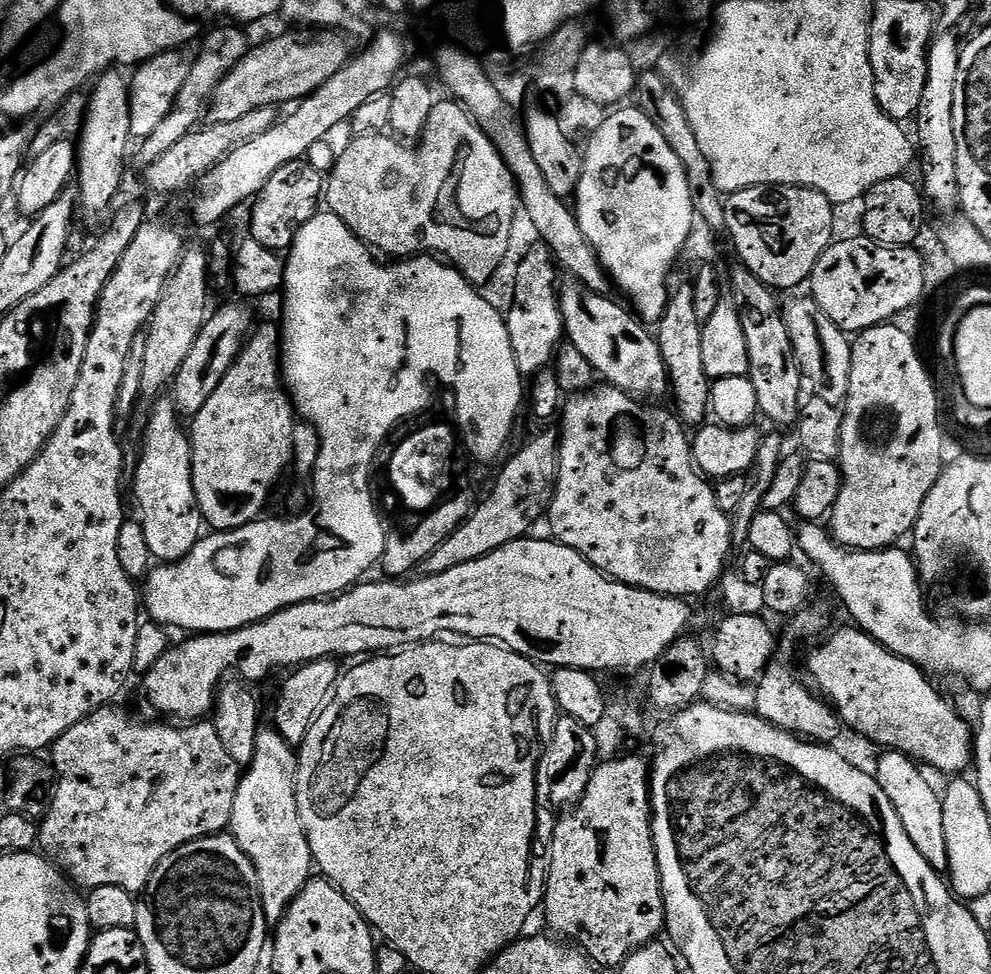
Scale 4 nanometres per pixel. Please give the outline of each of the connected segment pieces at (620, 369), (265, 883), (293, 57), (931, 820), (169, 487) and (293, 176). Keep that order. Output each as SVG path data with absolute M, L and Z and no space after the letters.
M568 278L565 284L563 281L558 291L567 339L590 362L596 374L604 375L609 385L638 398L669 395L670 377L659 339L653 333L651 336L627 307L624 309L618 301L604 296L608 294L575 278Z
M261 727L254 758L241 775L234 796L234 810L230 834L252 859L258 874L258 886L264 913L269 925L283 920L294 898L314 876L314 861L302 818L298 814L298 770L300 758L297 749L275 727Z
M298 28L286 32L288 33L276 36L258 47L256 45L251 47L239 63L228 72L226 78L219 83L215 88L215 94L212 95L212 103L209 105L208 116L213 123L234 122L235 119L250 114L251 110L277 107L286 102L290 104L299 102L318 86L328 82L334 74L338 74L351 59L352 49L350 50L348 44L349 39L341 31L325 28Z
M888 750L880 757L875 778L886 790L886 798L898 810L898 818L902 818L902 826L906 834L910 834L910 842L930 862L932 869L938 873L948 872L948 850L946 848L946 830L942 830L942 796L936 788L923 776L921 765L905 752Z
M157 399L153 403L157 404L153 406L152 413L148 416L148 425L144 428L144 453L141 454L140 465L136 468L136 500L140 503L139 515L146 530L146 542L150 546L153 561L175 562L194 550L194 546L202 539L206 521L200 513L198 498L194 494L192 437L185 421L177 412L175 403L171 399L164 399Z
M307 158L286 162L282 170L274 170L270 182L266 182L266 186L262 186L255 200L251 201L251 239L262 242L262 246L272 248L278 253L291 248L298 230L302 230L302 226L310 222L310 218L315 216L321 207L325 192L325 173L316 170Z

